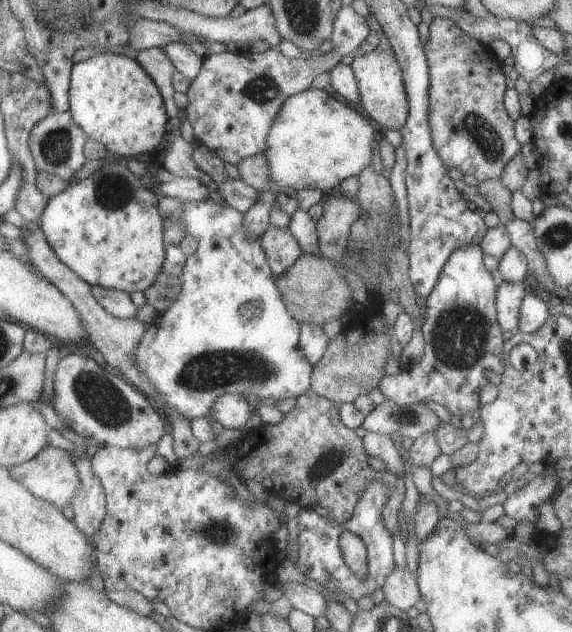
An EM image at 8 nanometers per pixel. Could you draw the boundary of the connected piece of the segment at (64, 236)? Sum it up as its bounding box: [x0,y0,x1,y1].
[40,160,165,293]

